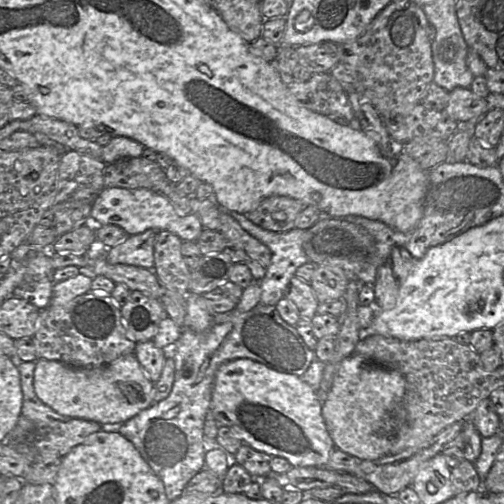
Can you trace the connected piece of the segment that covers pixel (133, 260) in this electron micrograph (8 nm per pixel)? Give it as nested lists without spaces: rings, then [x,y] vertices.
[[[149,229],[137,235],[129,235],[115,246],[108,248],[105,257],[110,264],[126,264],[154,268],[155,239],[159,230]]]

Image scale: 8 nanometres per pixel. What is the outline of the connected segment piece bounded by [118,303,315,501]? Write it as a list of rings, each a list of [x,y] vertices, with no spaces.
[[[258,303],[247,312],[240,312],[234,308],[230,312],[215,314],[213,324],[208,330],[197,333],[189,328],[183,328],[180,338],[175,342],[175,380],[170,394],[123,423],[118,431],[134,445],[152,471],[161,479],[166,497],[170,501],[183,495],[190,479],[205,468],[203,427],[206,413],[211,409],[215,375],[223,363],[240,358],[251,359],[279,372],[302,376],[315,355],[295,327],[281,318],[276,306]]]

